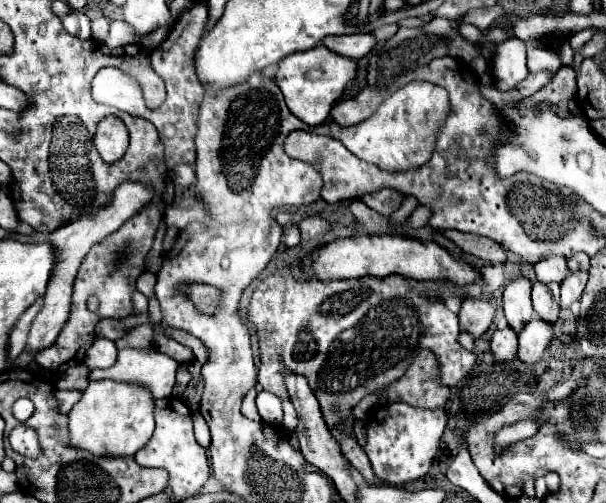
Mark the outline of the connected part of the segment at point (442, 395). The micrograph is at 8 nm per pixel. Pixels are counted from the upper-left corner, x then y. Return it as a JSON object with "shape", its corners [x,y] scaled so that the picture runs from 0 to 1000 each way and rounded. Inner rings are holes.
{"shape":[[[695,696],[672,732],[668,748],[649,759],[649,767],[642,767],[642,775],[629,795],[632,799],[668,795],[678,799],[682,807],[701,811],[731,807],[741,791],[744,771],[728,763],[724,748],[728,748],[724,712],[718,708],[718,700]]]}

